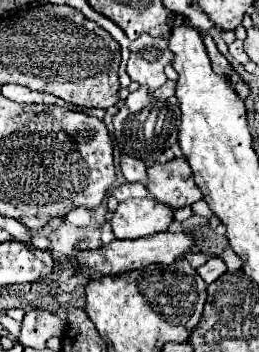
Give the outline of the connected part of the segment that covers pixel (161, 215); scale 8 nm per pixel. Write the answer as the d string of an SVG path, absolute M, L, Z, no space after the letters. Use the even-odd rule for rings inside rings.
M154 198L126 200L112 214L110 224L116 238L140 238L156 232L164 232L174 222L174 208L168 208Z

